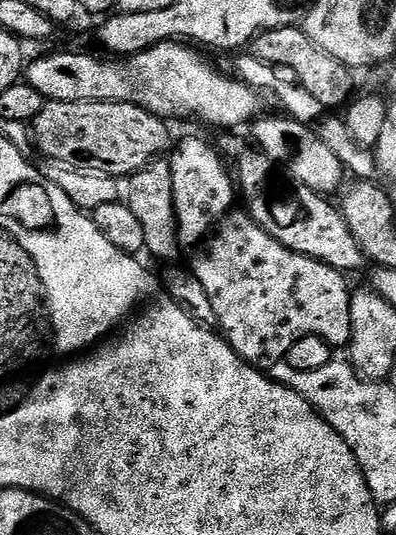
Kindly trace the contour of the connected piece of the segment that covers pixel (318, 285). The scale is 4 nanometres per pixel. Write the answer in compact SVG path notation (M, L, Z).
M185 137L178 145L176 142L168 162L183 257L189 260L188 272L203 283L207 299L211 299L211 307L217 316L217 325L229 346L248 365L262 371L272 370L275 363L284 361L287 351L291 351L291 347L304 337L315 336L334 347L348 346L353 298L350 278L335 267L327 267L327 263L319 263L283 247L279 239L257 225L239 200L235 177L226 158L214 146L213 149L201 137Z

